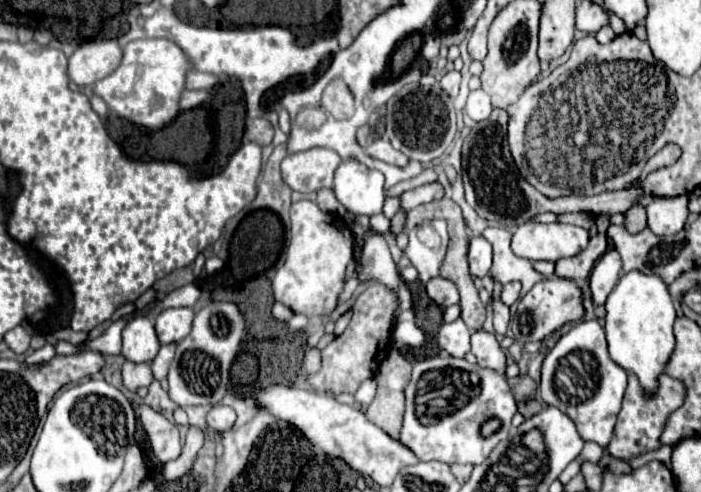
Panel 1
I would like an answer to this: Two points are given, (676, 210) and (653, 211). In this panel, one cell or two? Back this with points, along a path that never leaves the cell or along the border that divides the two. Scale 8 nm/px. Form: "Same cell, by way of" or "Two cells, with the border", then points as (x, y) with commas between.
Same cell, by way of (665, 207)

